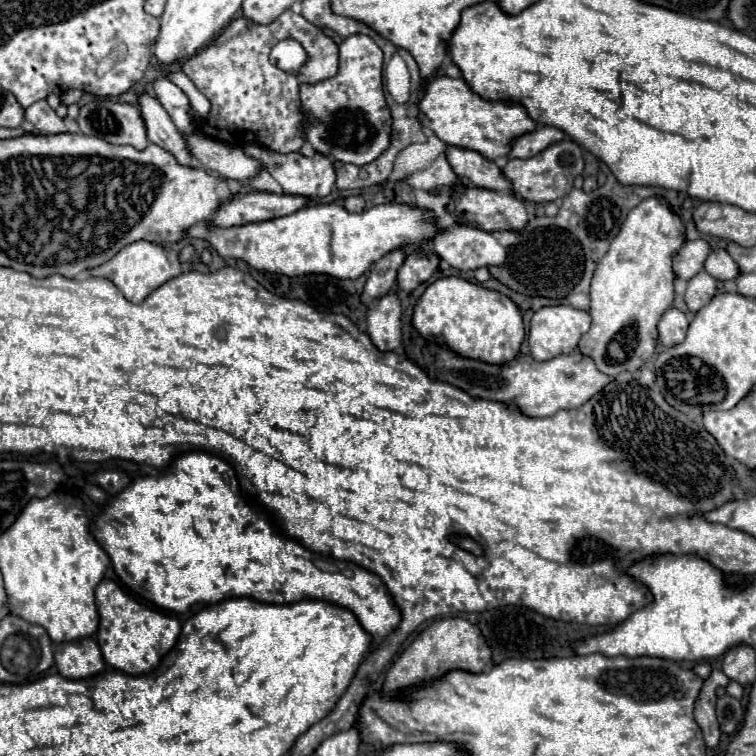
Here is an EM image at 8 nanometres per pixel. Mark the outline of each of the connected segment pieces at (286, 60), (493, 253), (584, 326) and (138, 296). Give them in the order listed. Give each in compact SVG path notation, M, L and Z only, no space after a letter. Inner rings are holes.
M285 39L279 41L269 55L271 63L277 65L279 69L287 71L287 73L297 73L297 69L307 61L307 53L303 51L303 47L293 41L293 39Z
M469 225L441 229L431 243L443 261L461 271L503 265L507 257L507 249L491 233Z
M555 305L535 311L529 329L529 347L535 361L547 361L561 353L571 353L583 333L591 327L591 315L587 311Z
M139 241L139 243L131 243L131 245L123 247L123 251L119 251L119 255L109 259L107 263L93 267L89 271L89 275L91 277L105 277L105 279L113 281L115 287L131 303L141 303L151 291L161 287L165 281L177 277L181 271L183 271L183 267L181 267L179 257L173 249L167 249L167 247L155 245L155 243L147 243L147 241Z

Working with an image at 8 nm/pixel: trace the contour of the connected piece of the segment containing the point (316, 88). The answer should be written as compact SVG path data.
M351 35L339 43L339 73L315 85L301 85L307 141L331 159L367 165L377 159L391 139L391 115L383 95L383 51L367 35Z

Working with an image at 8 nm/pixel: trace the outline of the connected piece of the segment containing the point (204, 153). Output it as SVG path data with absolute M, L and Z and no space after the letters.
M195 131L191 135L185 135L185 143L187 143L187 149L191 151L191 157L199 161L201 167L215 171L227 179L247 183L255 179L263 169L259 161L255 161L253 157L247 157L241 147L221 143L217 139L205 137Z

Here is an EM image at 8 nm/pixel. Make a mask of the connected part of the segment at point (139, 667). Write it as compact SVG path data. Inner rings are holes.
M103 579L95 589L95 601L99 609L99 629L97 643L101 647L103 659L109 667L119 669L129 675L143 675L153 671L159 661L169 653L181 633L181 621L171 615L153 611L137 601L133 601L115 581Z

